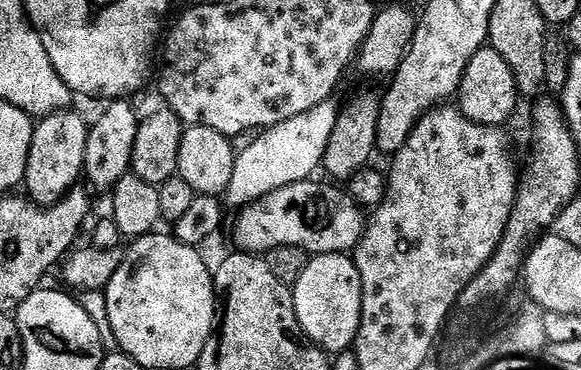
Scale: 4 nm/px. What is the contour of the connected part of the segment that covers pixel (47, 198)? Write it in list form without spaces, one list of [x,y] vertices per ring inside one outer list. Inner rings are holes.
[[[75,109],[56,111],[55,114],[40,118],[35,124],[33,143],[29,147],[29,161],[23,183],[31,202],[50,205],[59,202],[68,191],[76,186],[79,174],[84,174],[85,153],[87,152],[88,120],[83,120]]]

